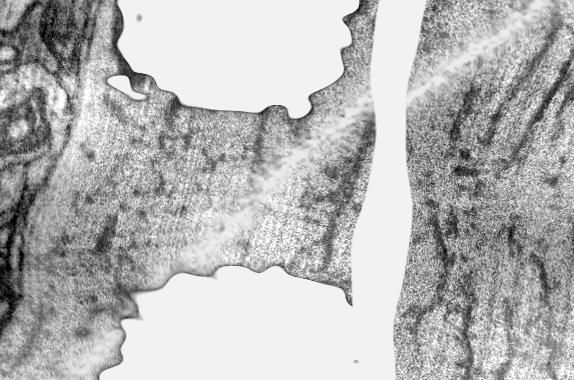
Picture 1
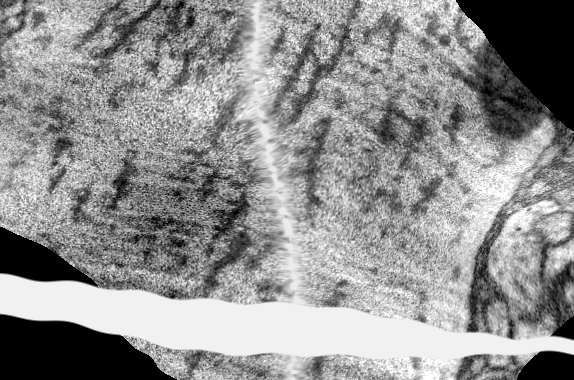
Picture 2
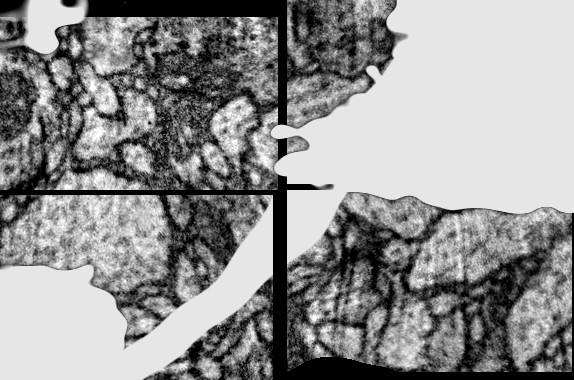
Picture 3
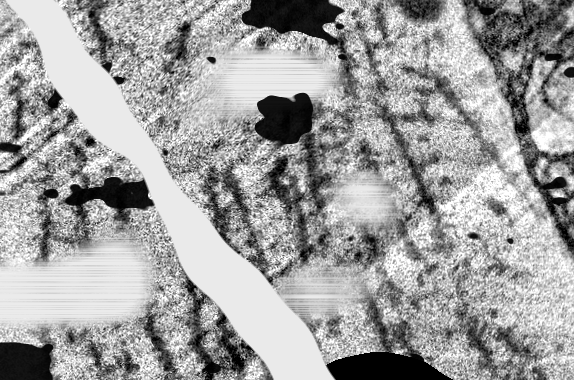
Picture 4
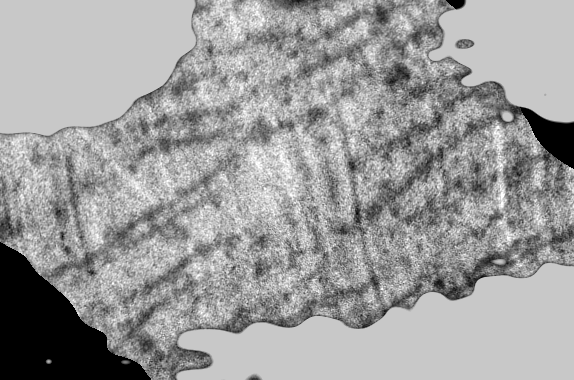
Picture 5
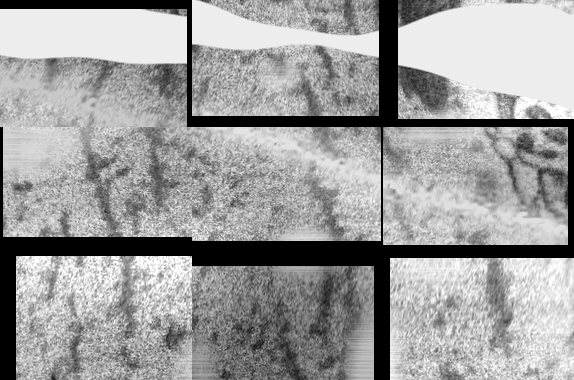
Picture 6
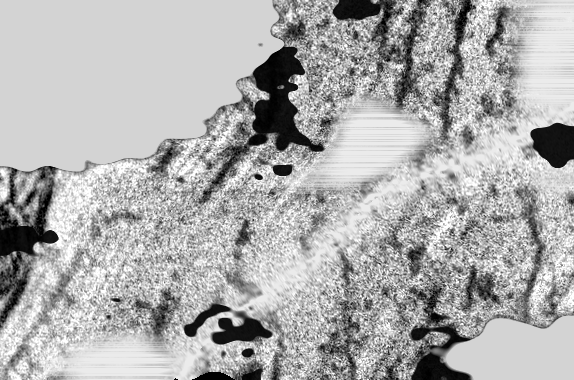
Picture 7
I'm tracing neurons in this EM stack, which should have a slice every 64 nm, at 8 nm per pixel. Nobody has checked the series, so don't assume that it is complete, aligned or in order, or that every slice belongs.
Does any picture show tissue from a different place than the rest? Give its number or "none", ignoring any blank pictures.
3

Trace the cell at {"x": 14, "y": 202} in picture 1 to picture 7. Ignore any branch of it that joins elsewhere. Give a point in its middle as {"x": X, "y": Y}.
{"x": 23, "y": 181}

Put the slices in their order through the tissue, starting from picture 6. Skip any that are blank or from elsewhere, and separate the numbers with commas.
6, 1, 5, 7, 2, 4

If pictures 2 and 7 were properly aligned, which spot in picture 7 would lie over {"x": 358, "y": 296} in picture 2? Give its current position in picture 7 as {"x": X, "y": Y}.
{"x": 159, "y": 255}

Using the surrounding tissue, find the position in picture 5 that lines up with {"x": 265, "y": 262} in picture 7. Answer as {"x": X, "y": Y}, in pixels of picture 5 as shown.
{"x": 216, "y": 225}

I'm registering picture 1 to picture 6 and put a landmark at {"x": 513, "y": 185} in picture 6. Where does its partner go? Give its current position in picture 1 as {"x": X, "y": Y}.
{"x": 49, "y": 181}

